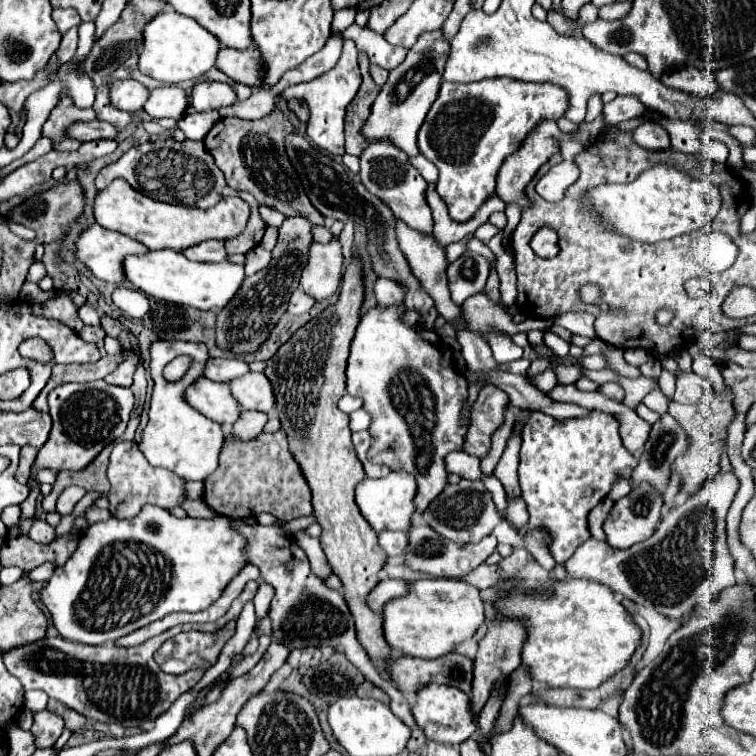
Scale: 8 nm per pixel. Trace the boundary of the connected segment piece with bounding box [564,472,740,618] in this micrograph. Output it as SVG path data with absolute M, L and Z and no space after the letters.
M734 472L716 474L700 492L670 510L648 540L626 550L614 550L606 542L590 538L576 548L564 566L572 578L604 584L636 604L646 606L650 602L666 618L680 618L694 610L702 596L718 598L724 588L736 582L734 562L726 546L726 512L738 488L740 480Z

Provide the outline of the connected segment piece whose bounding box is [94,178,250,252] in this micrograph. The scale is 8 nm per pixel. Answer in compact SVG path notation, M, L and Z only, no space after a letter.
M122 178L112 180L110 186L106 186L102 192L98 192L98 196L94 200L94 218L100 226L122 232L122 234L142 242L150 250L172 248L172 250L180 252L180 250L200 244L204 240L228 240L244 230L248 216L250 216L250 208L240 198L222 198L216 206L212 206L208 210L174 206L174 204L156 202L156 200L136 192Z

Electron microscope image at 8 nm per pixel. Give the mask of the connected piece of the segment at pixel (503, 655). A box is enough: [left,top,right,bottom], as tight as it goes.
[470,614,524,718]

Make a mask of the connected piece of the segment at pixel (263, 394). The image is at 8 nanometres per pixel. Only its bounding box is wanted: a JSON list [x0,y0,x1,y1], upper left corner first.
[228,372,274,412]

